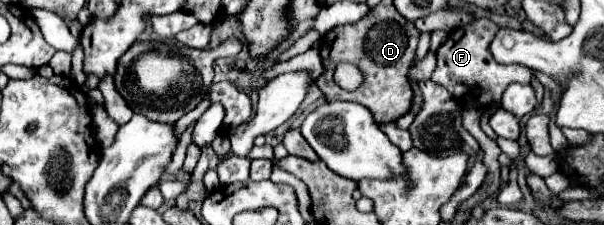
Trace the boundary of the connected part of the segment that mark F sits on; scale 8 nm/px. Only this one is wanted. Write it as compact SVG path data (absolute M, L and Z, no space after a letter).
M477 19L471 25L457 27L449 33L447 41L437 51L437 67L433 71L433 81L447 87L449 93L457 101L467 101L471 105L477 103L475 89L489 87L487 103L485 105L497 105L501 101L501 95L507 85L511 83L531 83L531 69L523 65L499 65L493 55L489 53L489 43L497 35L499 25L495 25L491 19Z

